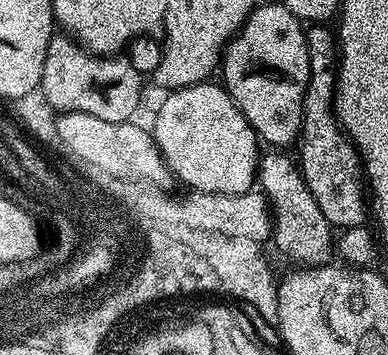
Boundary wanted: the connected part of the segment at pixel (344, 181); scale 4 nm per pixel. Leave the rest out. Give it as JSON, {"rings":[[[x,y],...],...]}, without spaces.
{"rings":[[[312,24],[306,30],[310,80],[304,97],[304,124],[300,127],[298,139],[298,165],[304,175],[306,188],[310,188],[318,208],[322,208],[322,216],[326,216],[326,220],[334,228],[349,230],[355,226],[363,226],[369,221],[370,206],[366,201],[366,179],[360,153],[336,121],[336,75],[333,67],[338,62],[338,42],[333,31],[331,34],[326,27],[324,24]]]}

